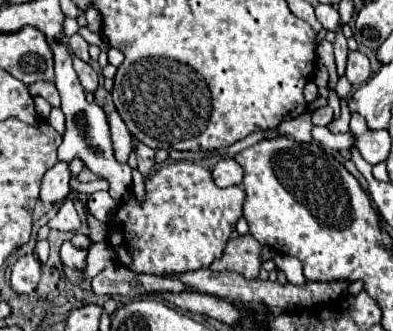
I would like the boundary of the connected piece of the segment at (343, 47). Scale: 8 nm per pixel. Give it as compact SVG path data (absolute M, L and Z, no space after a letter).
M338 28L336 32L336 40L334 40L334 56L336 56L336 66L338 66L338 74L342 76L346 70L346 56L348 56L348 42L342 34L342 28Z

